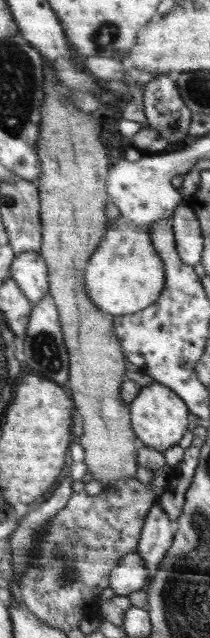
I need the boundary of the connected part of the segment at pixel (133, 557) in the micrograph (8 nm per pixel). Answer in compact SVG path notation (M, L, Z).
M131 552L112 571L109 587L117 596L128 596L133 591L143 590L147 586L147 568L139 552Z

